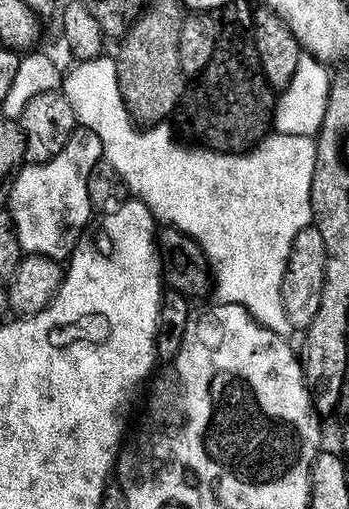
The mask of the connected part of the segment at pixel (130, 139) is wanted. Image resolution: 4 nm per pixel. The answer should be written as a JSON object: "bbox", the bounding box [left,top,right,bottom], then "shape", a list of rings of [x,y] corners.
{"bbox":[63,59,317,337],"shape":[[[105,59],[74,63],[74,68],[64,73],[63,93],[77,115],[78,125],[99,134],[105,151],[104,163],[116,173],[124,187],[126,184],[133,191],[136,199],[153,211],[162,225],[186,232],[199,242],[209,260],[215,292],[217,288],[216,299],[220,303],[243,306],[267,330],[292,337],[295,329],[291,326],[291,318],[287,318],[283,282],[295,238],[314,223],[311,190],[317,165],[316,139],[270,134],[248,154],[221,154],[213,158],[217,160],[209,160],[208,151],[184,148],[173,137],[169,126],[149,126],[144,130],[138,127],[119,86],[116,59]]]}

